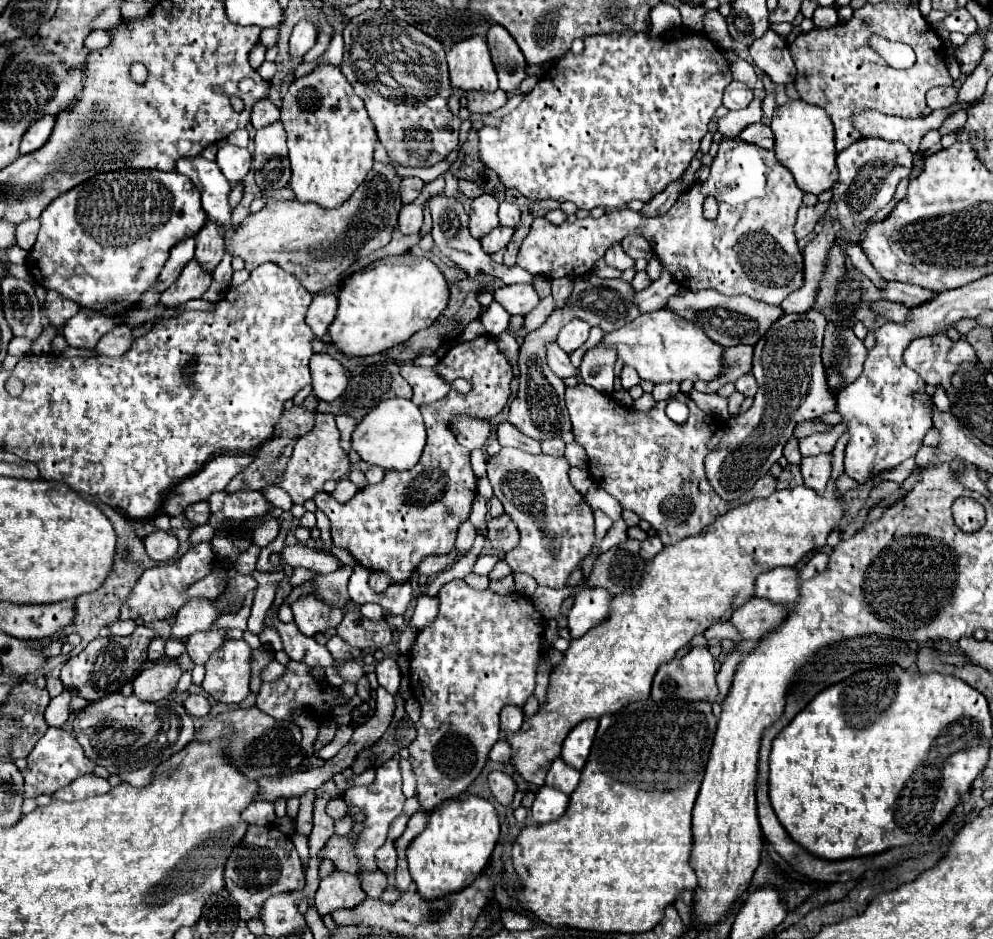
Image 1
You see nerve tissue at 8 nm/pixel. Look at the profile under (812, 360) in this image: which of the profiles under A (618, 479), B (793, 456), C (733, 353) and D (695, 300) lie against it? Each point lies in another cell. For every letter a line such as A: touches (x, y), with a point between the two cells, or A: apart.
A: touches (708, 479)
B: touches (784, 445)
C: touches (752, 359)
D: touches (767, 328)

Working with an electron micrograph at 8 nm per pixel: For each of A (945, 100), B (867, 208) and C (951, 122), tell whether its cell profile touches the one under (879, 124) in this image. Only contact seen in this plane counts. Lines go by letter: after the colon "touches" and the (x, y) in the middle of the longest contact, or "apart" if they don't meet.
A: touches (942, 108)
B: touches (890, 141)
C: touches (943, 120)

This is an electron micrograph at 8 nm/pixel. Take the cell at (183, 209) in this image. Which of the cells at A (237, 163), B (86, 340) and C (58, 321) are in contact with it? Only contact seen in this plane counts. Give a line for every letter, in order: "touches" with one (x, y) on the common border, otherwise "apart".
A: apart
B: touches (97, 312)
C: touches (65, 298)

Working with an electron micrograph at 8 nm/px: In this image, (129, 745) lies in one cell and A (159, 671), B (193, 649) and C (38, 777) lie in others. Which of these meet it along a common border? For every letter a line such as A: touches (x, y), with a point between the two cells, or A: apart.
A: touches (147, 700)
B: apart
C: touches (84, 750)

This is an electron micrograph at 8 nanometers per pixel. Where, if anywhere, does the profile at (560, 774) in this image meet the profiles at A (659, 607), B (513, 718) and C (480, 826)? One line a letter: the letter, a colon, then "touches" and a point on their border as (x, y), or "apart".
A: touches (550, 767)
B: apart
C: apart

